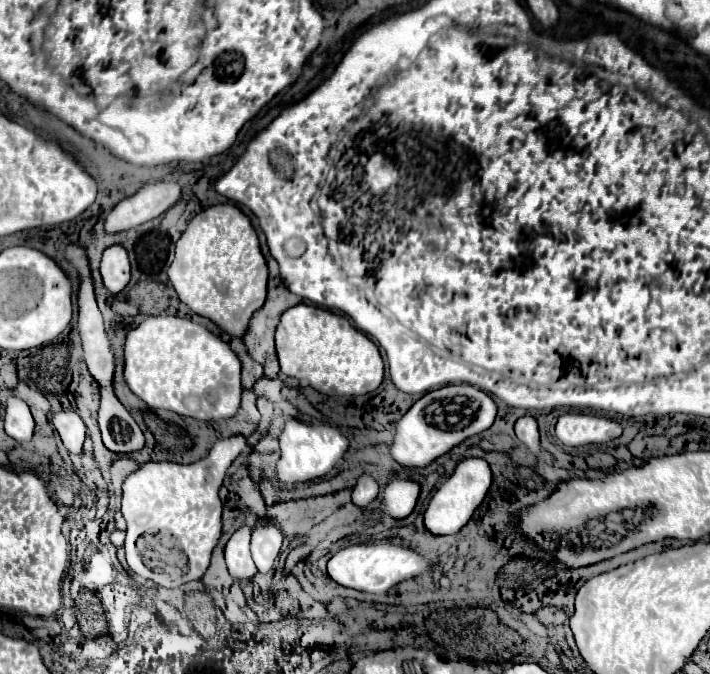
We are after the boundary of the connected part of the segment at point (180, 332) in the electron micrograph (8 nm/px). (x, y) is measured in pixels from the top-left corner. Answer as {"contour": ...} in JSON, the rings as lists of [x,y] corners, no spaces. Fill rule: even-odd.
{"contour":[[[147,316],[137,328],[125,334],[123,346],[123,376],[129,390],[139,396],[149,408],[163,408],[181,416],[191,416],[205,422],[231,418],[241,406],[241,362],[227,342],[213,336],[201,324],[179,316]]]}

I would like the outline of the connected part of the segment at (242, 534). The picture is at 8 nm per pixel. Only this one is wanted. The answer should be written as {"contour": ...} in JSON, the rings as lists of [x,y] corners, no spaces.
{"contour":[[[247,526],[239,528],[225,546],[225,564],[235,582],[253,582],[257,568],[249,554],[249,536],[251,530]]]}

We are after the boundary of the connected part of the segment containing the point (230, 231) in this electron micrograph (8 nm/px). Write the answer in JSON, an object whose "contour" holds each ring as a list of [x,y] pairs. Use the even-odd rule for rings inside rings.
{"contour":[[[217,204],[201,210],[175,244],[169,282],[179,300],[199,316],[215,322],[231,338],[247,334],[249,320],[267,296],[267,262],[249,218],[235,204]]]}

